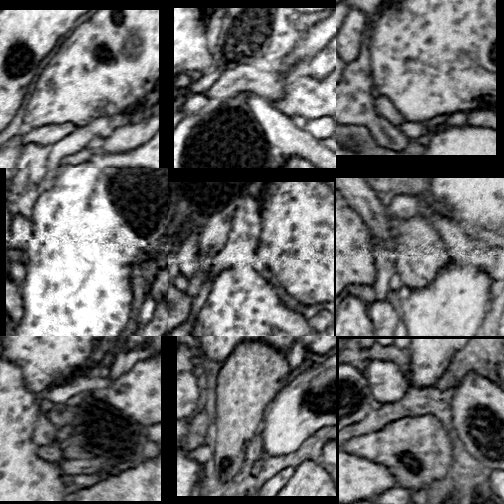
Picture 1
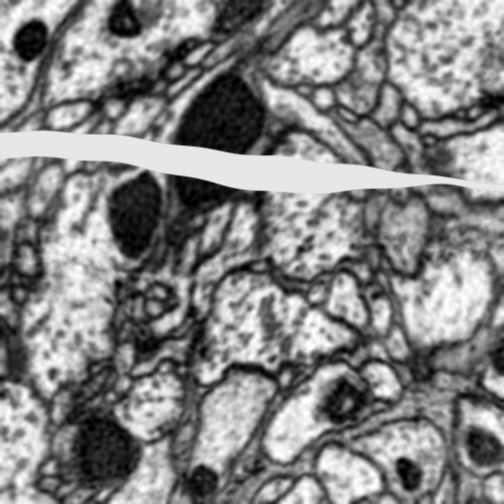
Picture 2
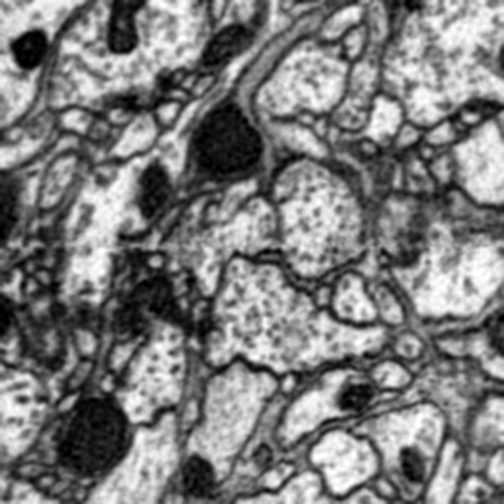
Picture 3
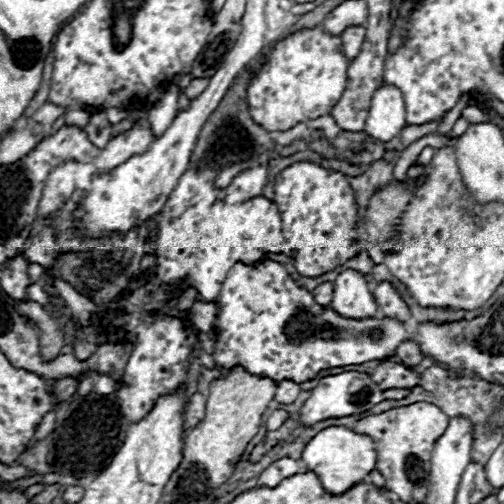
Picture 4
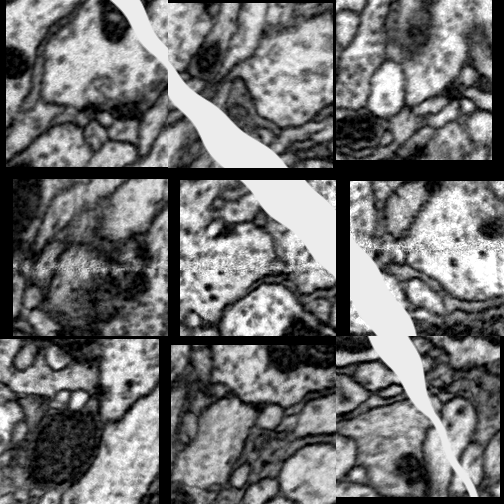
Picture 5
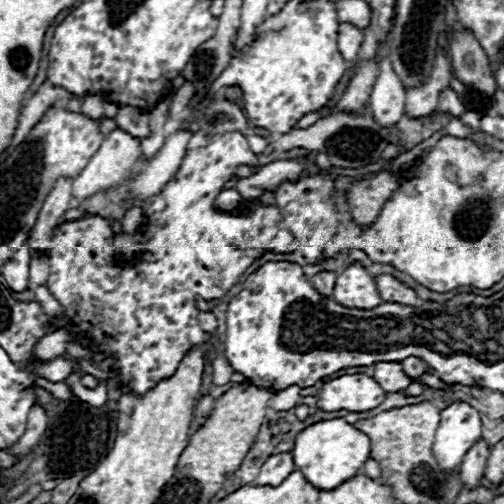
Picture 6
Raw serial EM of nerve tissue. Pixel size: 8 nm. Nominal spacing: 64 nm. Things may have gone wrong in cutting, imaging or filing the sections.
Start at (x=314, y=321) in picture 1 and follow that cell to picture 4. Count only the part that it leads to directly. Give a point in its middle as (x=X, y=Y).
(x=323, y=294)

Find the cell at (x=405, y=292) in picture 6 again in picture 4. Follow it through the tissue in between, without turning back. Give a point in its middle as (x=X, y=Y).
(x=392, y=305)

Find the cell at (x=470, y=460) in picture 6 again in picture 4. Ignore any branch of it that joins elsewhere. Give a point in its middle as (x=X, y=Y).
(x=473, y=489)

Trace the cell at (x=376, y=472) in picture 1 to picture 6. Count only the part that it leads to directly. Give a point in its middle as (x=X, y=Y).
(x=330, y=452)

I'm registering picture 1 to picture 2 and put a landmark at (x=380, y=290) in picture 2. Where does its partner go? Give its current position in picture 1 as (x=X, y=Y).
(x=387, y=301)

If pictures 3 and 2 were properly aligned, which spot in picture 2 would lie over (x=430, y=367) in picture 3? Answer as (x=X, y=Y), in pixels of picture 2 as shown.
(x=425, y=381)

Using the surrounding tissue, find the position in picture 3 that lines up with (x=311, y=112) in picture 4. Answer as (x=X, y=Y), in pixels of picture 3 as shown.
(x=311, y=112)

